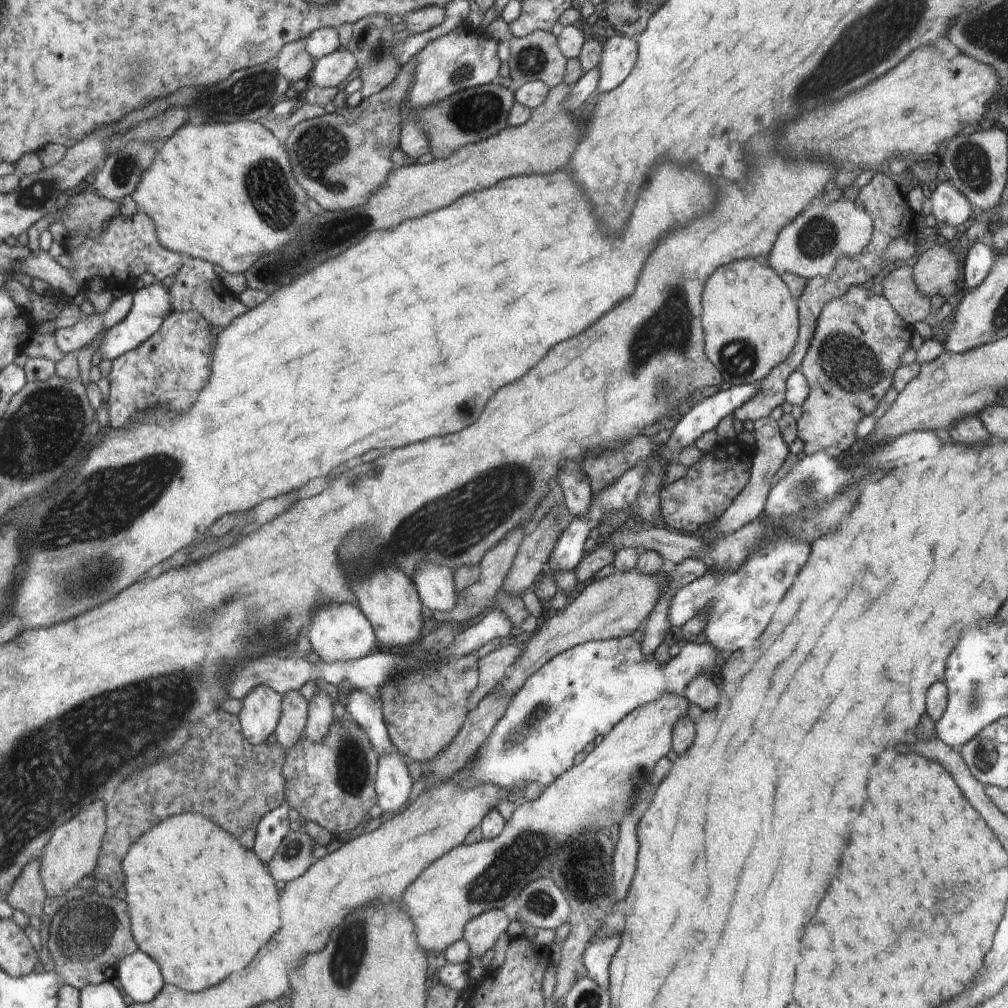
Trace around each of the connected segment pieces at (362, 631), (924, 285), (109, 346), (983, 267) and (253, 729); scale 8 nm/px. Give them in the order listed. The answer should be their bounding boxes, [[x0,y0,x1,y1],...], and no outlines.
[[307,604,378,662],[910,246,960,298],[98,282,172,361],[964,242,994,289],[239,686,282,745]]

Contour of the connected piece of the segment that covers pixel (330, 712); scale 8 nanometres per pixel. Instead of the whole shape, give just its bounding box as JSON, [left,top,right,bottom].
[304,690,334,744]

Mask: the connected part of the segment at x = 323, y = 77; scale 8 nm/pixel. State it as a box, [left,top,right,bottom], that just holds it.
[309,47,356,88]

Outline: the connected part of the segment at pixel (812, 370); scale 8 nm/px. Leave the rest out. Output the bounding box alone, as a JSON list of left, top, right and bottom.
[797,285,910,457]

